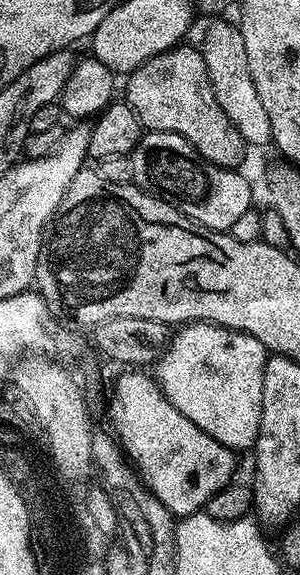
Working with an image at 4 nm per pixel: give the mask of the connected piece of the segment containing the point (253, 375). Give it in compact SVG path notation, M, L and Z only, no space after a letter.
M187 323L179 326L167 342L165 350L156 360L158 375L156 382L166 394L166 400L192 425L204 429L208 437L216 437L220 445L229 447L235 453L253 448L258 440L258 426L262 412L262 372L266 369L268 352L256 337L245 335L243 331L230 331L226 327L218 327L215 323Z

